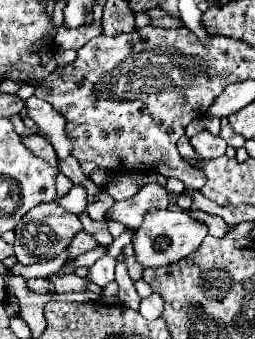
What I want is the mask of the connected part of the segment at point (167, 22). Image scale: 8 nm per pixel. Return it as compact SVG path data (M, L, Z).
M165 16L159 19L152 19L151 25L165 29L177 29L184 27L184 23L181 19L170 16Z

